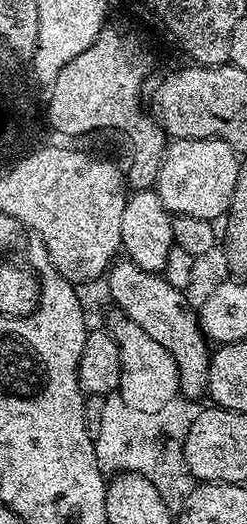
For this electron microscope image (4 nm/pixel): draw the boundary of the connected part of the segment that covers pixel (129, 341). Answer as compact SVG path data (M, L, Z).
M116 313L114 317L111 326L109 325L109 333L119 349L121 372L117 392L121 399L134 411L145 413L155 413L165 404L176 401L179 394L179 373L173 356L169 356L169 352L165 352L165 348L161 348L161 344L157 344L153 336L148 336L145 328L137 328L133 320L121 313Z

